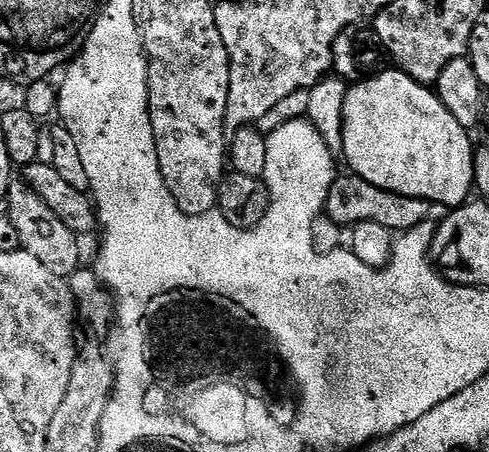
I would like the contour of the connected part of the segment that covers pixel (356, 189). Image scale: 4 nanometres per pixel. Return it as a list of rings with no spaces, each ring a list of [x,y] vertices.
[[[353,173],[339,174],[334,180],[332,189],[328,193],[325,214],[332,221],[336,221],[344,229],[353,228],[360,223],[373,223],[375,228],[386,231],[405,233],[416,229],[416,225],[427,222],[431,218],[431,204],[424,199],[404,197],[400,193],[392,193],[364,181]]]

